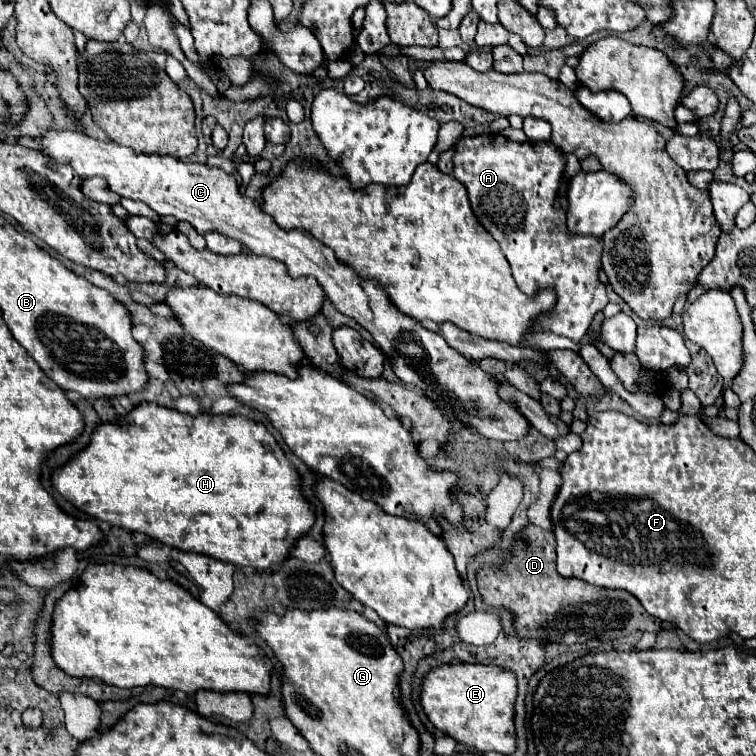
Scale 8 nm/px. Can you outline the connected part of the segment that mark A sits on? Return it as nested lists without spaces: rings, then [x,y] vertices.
[[[497,133],[461,139],[453,157],[453,175],[465,185],[481,225],[499,241],[517,273],[517,285],[527,295],[547,287],[557,291],[555,309],[541,315],[535,329],[581,341],[593,315],[609,303],[605,285],[599,281],[603,239],[571,235],[565,211],[553,207],[563,171],[565,155],[551,141],[515,143]]]

